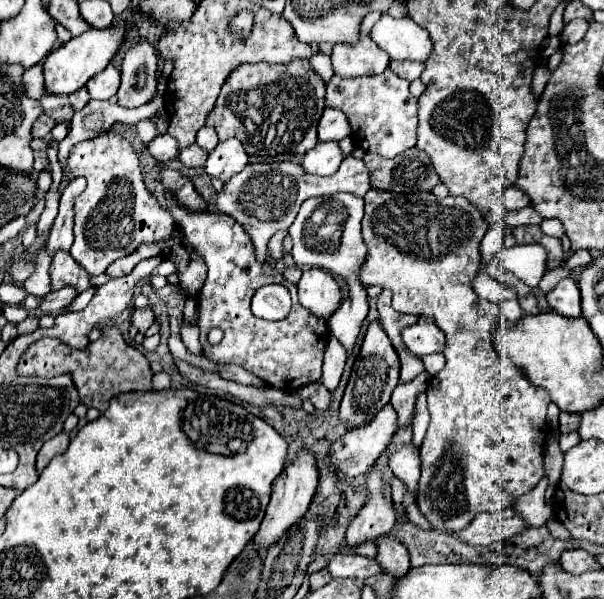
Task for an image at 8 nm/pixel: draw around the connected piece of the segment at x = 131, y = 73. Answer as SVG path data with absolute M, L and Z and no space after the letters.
M142 41L126 51L122 61L122 83L118 89L118 105L140 107L156 93L156 51L150 43Z

